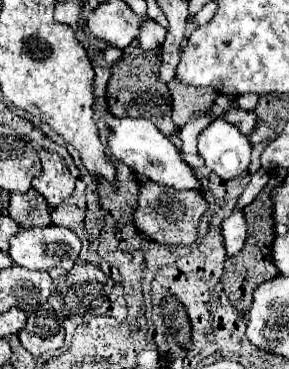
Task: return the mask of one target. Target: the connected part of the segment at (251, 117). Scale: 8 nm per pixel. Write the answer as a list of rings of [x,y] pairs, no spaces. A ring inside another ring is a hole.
[[[229,110],[225,116],[225,120],[229,120],[233,126],[237,126],[239,130],[253,130],[255,122],[257,122],[257,116],[255,112],[247,112],[247,110]]]

